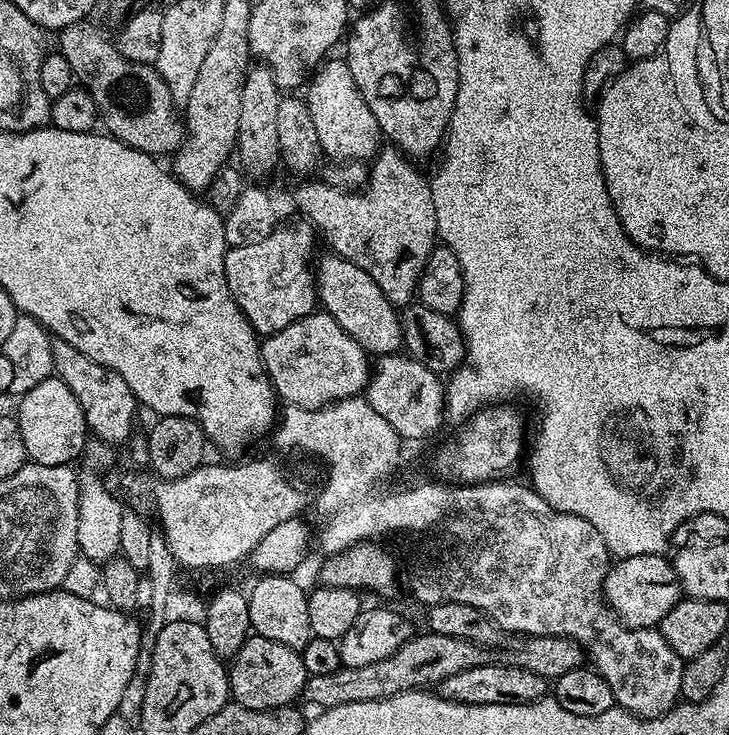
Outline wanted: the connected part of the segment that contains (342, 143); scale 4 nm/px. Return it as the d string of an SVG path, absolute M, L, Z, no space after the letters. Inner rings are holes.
M325 59L311 73L306 84L308 109L310 118L314 121L314 131L318 133L320 151L332 162L367 161L375 157L381 147L382 133L378 126L378 118L374 118L370 106L366 106L366 98L362 98L362 90L358 90L358 82L354 82L354 74L350 74L347 59L332 59Z

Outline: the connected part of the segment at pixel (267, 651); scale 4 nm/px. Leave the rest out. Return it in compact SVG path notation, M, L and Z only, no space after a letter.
M255 634L249 635L236 656L231 657L228 668L228 690L231 699L250 710L270 710L271 708L286 708L293 703L295 696L304 691L304 683L308 681L308 671L302 662L300 652L290 646L282 646L282 642L270 642L270 638L262 638Z

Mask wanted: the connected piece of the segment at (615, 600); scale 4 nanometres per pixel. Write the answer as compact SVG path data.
M638 554L617 559L604 579L604 598L628 628L656 628L682 599L682 585L664 554Z

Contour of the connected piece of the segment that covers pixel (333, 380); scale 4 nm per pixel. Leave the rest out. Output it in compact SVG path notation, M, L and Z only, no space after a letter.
M323 310L313 311L311 316L286 326L286 330L263 337L260 354L272 388L285 405L324 408L336 400L361 395L368 386L369 353Z

